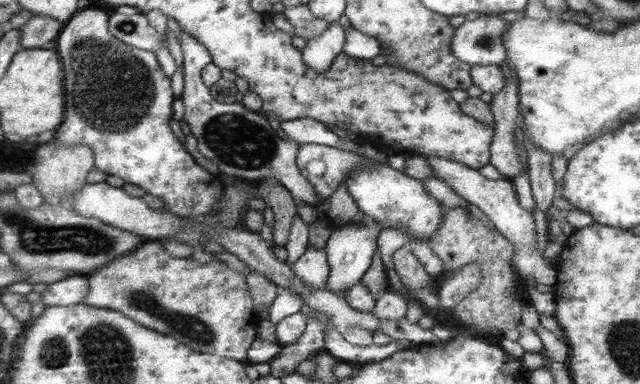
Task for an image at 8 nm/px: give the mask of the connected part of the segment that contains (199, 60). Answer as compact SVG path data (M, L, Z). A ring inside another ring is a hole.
M182 31L181 53L183 57L183 92L179 97L183 103L183 120L196 139L198 153L214 163L220 174L233 176L236 179L246 178L253 181L272 179L280 184L294 200L316 207L319 204L313 185L300 173L295 164L296 150L299 143L280 140L268 125L267 118L259 113L244 109L235 101L220 103L214 101L201 80L200 71L210 63L209 51L198 43L191 35Z

